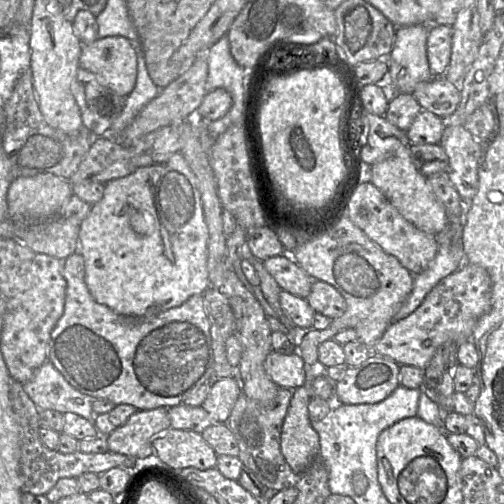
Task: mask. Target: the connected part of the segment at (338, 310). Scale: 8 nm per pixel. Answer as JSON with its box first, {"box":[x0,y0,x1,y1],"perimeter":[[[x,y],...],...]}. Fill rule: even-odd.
{"box":[306,280,346,319],"perimeter":[[[315,280],[306,298],[316,313],[330,319],[340,317],[346,310],[344,297],[330,284]]]}

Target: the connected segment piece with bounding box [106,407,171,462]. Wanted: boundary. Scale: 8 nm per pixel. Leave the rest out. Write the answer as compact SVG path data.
M158 407L150 410L138 410L132 414L126 423L106 436L108 451L134 458L137 462L145 460L154 454L153 439L171 428L168 408Z

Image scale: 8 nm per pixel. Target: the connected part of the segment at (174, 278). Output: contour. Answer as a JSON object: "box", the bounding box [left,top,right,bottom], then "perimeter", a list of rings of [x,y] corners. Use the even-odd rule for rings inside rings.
{"box":[78,151,209,316],"perimeter":[[[179,151],[173,153],[161,163],[139,167],[127,176],[105,183],[103,198],[94,205],[91,205],[89,214],[80,223],[78,235],[79,253],[84,258],[85,282],[89,292],[98,303],[109,307],[118,314],[125,316],[156,315],[170,308],[182,305],[193,295],[203,294],[208,286],[209,230],[204,217],[196,177]],[[136,213],[142,213],[149,223],[149,230],[145,235],[137,234],[131,227],[131,217]]]}

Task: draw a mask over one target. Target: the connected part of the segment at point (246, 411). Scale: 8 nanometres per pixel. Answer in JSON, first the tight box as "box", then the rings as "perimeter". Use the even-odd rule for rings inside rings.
{"box":[227,388,299,492],"perimeter":[[[279,388],[276,406],[273,409],[265,409],[256,401],[248,398],[244,393],[241,393],[227,421],[227,425],[238,442],[238,458],[243,465],[250,469],[263,485],[278,492],[295,487],[299,479],[299,475],[291,469],[281,452],[282,426],[292,396],[293,390]]]}

